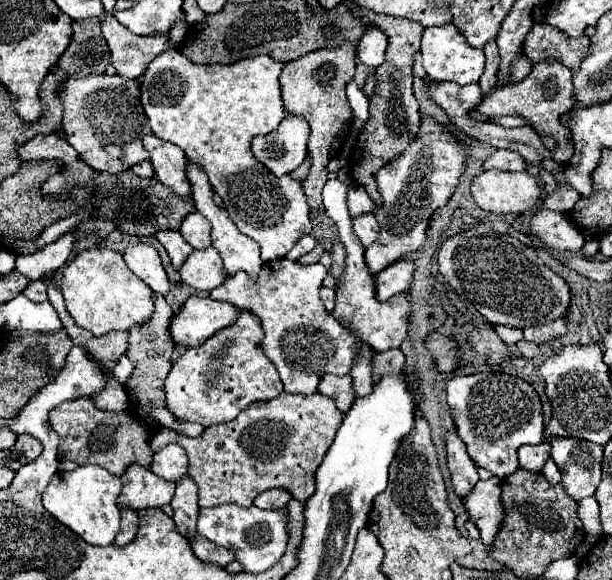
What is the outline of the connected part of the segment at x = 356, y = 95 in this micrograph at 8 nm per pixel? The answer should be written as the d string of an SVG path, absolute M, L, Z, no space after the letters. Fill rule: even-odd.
M354 80L346 86L346 96L348 96L350 106L352 106L352 112L354 112L352 132L360 132L362 126L364 126L364 122L368 120L368 102L366 102L366 96L364 96L364 92L356 86Z

